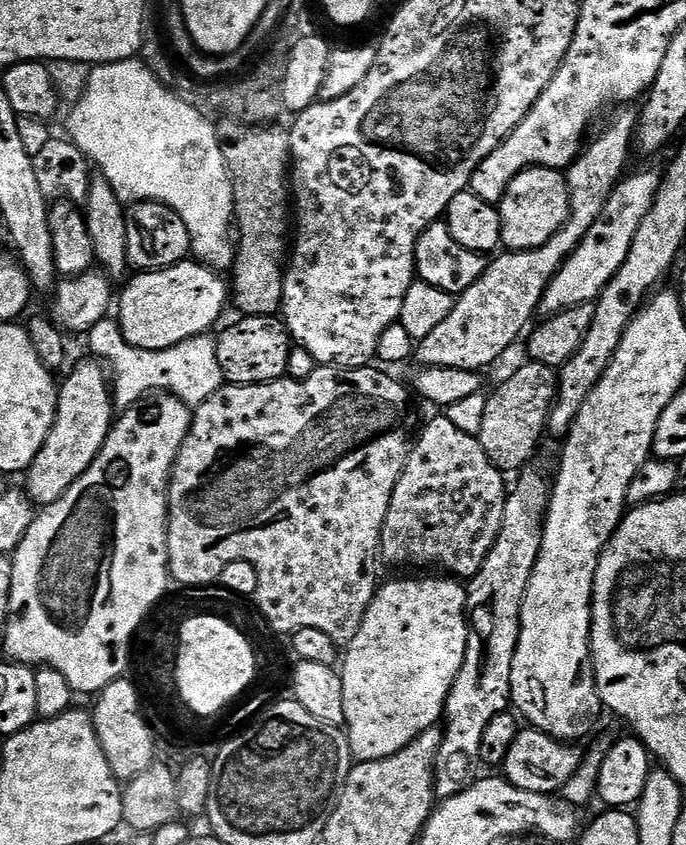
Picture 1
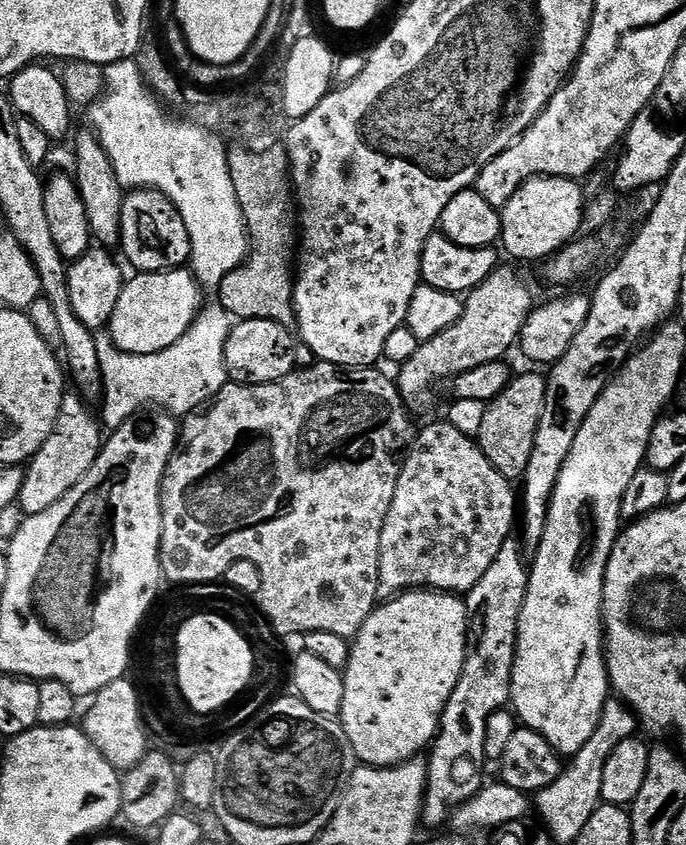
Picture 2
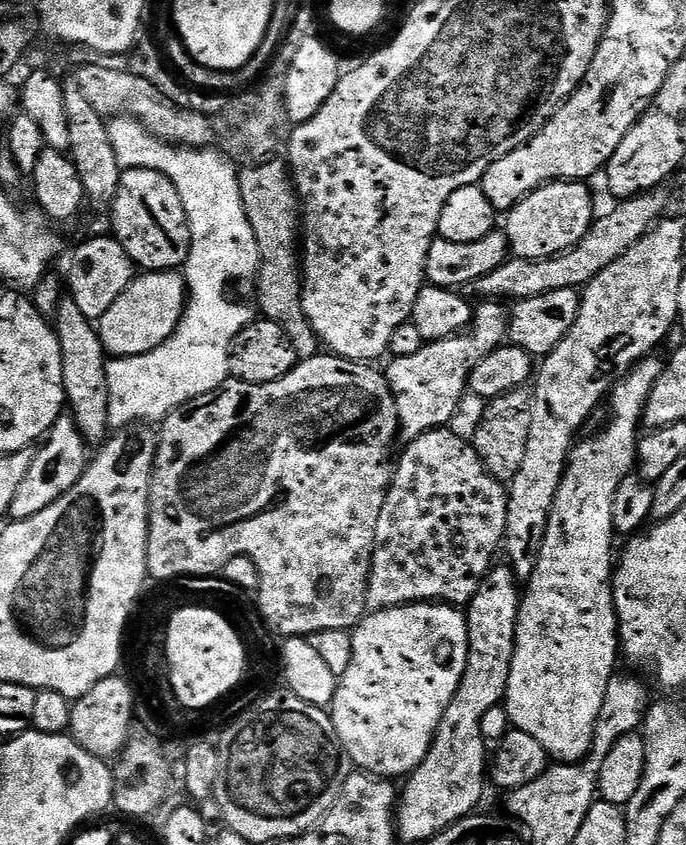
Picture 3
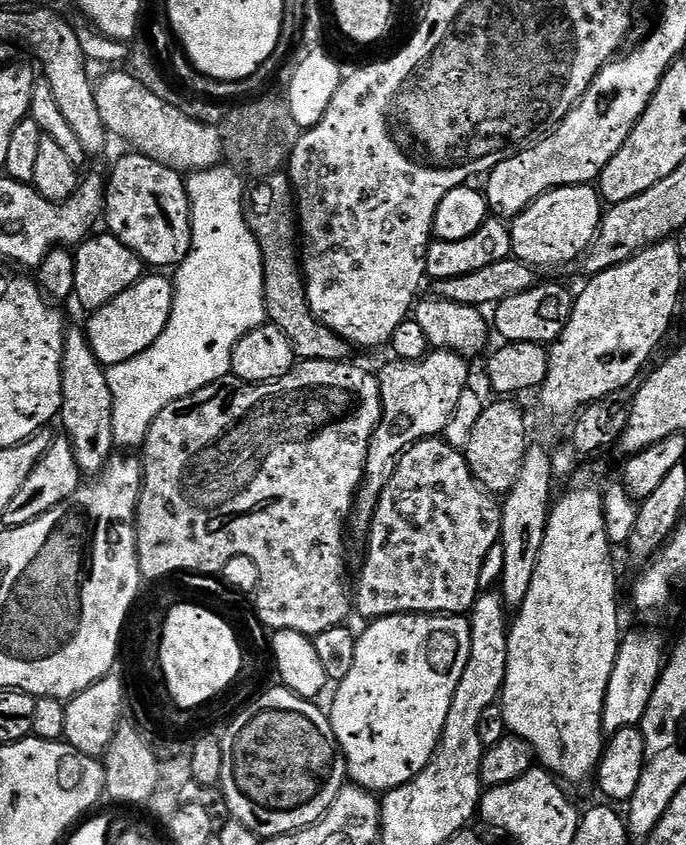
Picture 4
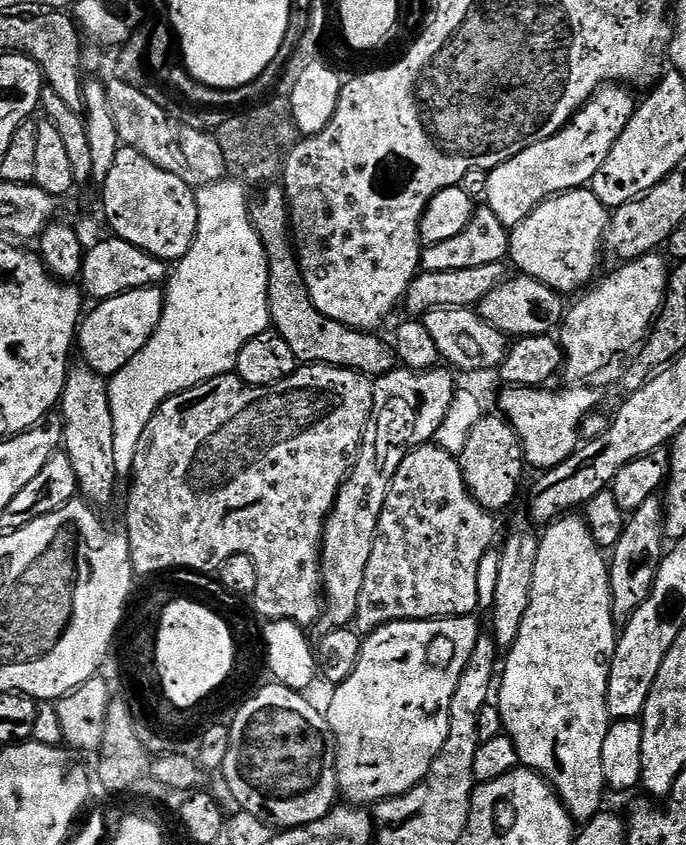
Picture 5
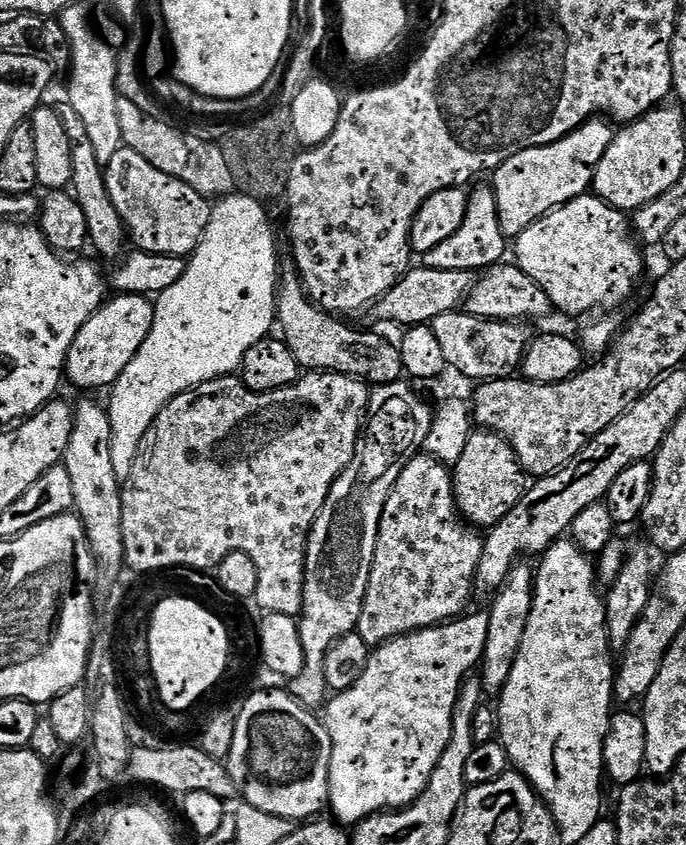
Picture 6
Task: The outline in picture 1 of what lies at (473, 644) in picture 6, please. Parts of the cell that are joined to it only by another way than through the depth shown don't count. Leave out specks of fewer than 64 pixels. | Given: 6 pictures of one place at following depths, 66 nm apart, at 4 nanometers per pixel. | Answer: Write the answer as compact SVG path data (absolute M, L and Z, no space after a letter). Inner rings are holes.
M440 574L425 576L428 576L425 580L392 580L389 584L381 583L377 587L375 598L370 602L370 606L362 618L362 626L358 626L358 634L354 634L354 638L347 644L346 651L343 653L342 671L340 672L342 678L342 706L344 707L343 727L346 729L348 744L352 748L353 757L357 761L390 758L406 746L410 746L410 742L417 740L426 730L437 727L444 715L444 704L448 701L450 690L464 665L466 650L470 643L468 620L464 617L464 608L469 607L465 585L459 579L445 578Z

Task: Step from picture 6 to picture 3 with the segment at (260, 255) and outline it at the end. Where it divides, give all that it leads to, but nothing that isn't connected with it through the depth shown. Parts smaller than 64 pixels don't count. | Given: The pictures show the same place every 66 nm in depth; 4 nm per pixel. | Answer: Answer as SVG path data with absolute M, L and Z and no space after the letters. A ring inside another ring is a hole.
M118 116L109 119L106 124L106 131L108 134L108 144L112 147L112 153L121 169L127 170L130 168L143 168L150 172L158 172L165 176L166 179L172 182L176 193L180 195L180 201L184 207L184 213L188 219L190 226L190 234L192 235L192 245L188 251L188 260L185 262L182 269L184 283L186 285L186 303L184 312L180 315L178 326L174 330L174 334L170 338L166 338L166 342L162 342L162 346L158 346L154 350L150 350L147 354L138 354L137 356L121 356L119 358L109 359L106 366L106 386L108 387L108 426L112 430L124 430L129 426L139 425L141 422L152 422L148 420L156 420L155 422L163 421L164 417L169 412L175 410L178 406L182 406L186 402L190 402L194 398L202 398L202 394L210 394L214 390L218 390L218 386L222 386L229 378L228 370L228 354L232 351L232 343L234 338L244 329L248 324L253 323L254 312L251 307L247 308L244 304L235 304L234 301L228 297L228 284L232 284L235 280L244 280L255 277L260 266L260 255L258 254L258 242L254 238L254 230L250 230L250 222L244 213L244 207L240 201L240 181L238 179L238 172L235 167L219 151L209 150L208 148L186 148L183 146L173 146L167 144L165 140L160 140L156 136L151 136L137 120L132 119L131 116Z

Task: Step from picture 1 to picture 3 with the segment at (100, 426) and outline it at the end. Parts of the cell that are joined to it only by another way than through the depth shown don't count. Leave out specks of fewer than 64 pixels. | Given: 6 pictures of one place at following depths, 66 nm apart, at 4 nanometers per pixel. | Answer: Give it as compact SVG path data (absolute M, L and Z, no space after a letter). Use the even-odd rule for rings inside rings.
M62 414L54 422L52 431L46 439L35 449L30 470L26 470L26 478L22 478L22 486L18 486L14 499L10 502L8 516L12 520L34 518L34 514L42 514L46 506L58 502L62 494L66 494L82 478L84 469L90 463L90 452L86 447L80 431L76 428L71 415ZM41 447L41 448L40 448ZM40 448L40 449L39 449Z

